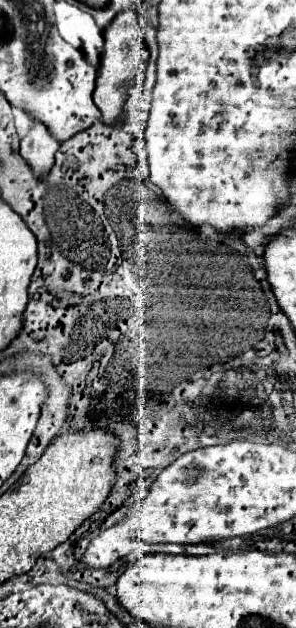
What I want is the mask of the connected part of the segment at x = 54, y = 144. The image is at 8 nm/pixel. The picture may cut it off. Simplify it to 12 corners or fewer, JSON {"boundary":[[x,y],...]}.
{"boundary":[[37,119],[21,139],[21,155],[43,177],[61,143]]}

